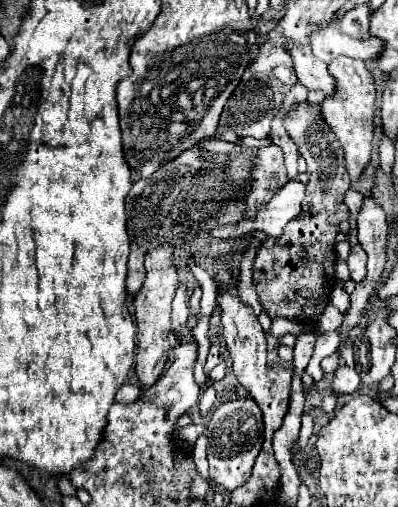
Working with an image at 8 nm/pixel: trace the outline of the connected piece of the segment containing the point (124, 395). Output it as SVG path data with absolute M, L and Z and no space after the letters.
M125 383L119 391L117 391L117 401L123 401L123 403L131 403L131 401L135 401L137 397L141 395L141 387L137 387L137 385L133 385L133 383Z

